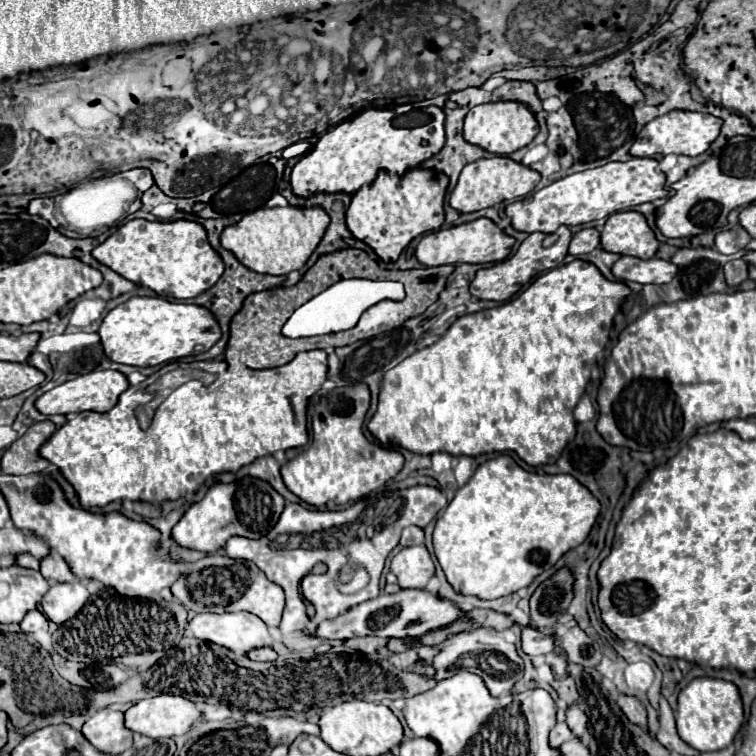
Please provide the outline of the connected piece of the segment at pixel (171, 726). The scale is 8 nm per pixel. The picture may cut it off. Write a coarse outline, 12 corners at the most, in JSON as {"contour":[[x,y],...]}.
{"contour":[[168,693],[124,715],[152,739],[184,735],[200,719],[192,701]]}

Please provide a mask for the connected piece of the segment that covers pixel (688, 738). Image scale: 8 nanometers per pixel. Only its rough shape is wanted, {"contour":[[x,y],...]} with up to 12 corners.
{"contour":[[702,677],[678,695],[678,735],[720,751],[744,721],[734,683]]}

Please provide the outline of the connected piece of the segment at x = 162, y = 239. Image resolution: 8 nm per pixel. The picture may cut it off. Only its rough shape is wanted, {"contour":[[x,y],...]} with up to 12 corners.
{"contour":[[132,219],[92,251],[164,299],[224,273],[196,221]]}

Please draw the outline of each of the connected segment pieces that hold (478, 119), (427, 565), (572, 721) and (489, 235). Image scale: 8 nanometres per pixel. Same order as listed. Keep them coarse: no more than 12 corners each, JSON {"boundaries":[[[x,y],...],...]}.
{"boundaries":[[[524,103],[476,105],[464,139],[494,155],[532,143],[538,121]],[[424,545],[400,549],[390,569],[404,589],[424,589],[434,563]],[[578,703],[566,707],[566,723],[576,737],[586,729],[586,713]],[[486,217],[426,233],[426,267],[498,263],[514,245]]]}

